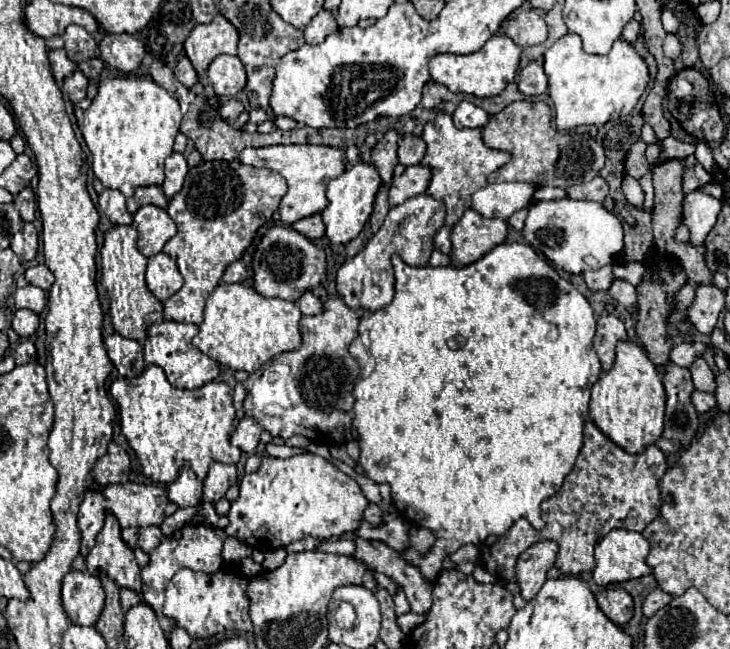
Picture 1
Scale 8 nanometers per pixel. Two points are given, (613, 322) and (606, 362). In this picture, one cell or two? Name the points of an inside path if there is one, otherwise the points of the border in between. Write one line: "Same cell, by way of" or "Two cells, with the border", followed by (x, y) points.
Same cell, by way of (610, 337), (607, 361)

